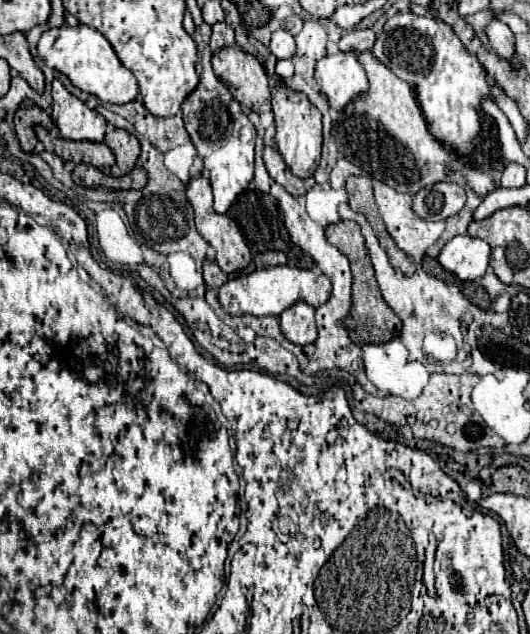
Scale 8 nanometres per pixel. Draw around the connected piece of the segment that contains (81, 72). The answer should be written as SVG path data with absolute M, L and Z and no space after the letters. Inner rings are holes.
M62 25L48 29L40 35L36 49L48 67L64 73L74 87L92 93L102 101L122 105L134 101L138 95L138 83L134 75L118 61L112 45L96 29L90 29L86 25Z

